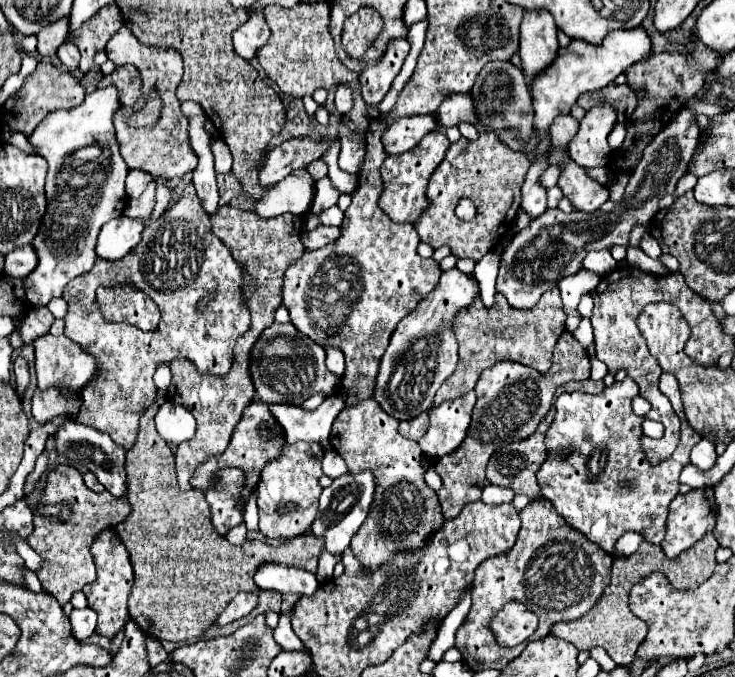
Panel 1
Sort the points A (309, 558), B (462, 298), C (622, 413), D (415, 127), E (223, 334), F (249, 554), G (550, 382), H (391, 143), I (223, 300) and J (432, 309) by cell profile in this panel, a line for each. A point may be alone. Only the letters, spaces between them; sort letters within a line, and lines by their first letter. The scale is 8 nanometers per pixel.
A F
B J
C
D H
E I
G

